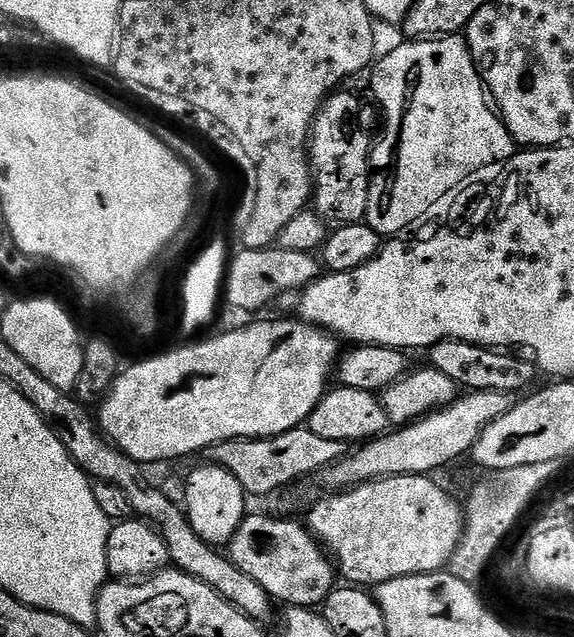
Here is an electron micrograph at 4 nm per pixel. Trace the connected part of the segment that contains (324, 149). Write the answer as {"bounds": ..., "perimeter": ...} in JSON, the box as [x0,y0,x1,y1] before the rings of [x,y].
{"bounds":[308,87,379,225],"perimeter":[[[349,87],[338,88],[325,98],[313,120],[308,147],[312,212],[322,221],[337,225],[352,225],[365,216],[371,172],[369,155],[375,144],[373,132],[379,129],[374,98],[366,90],[365,94],[361,89],[345,88]]]}

